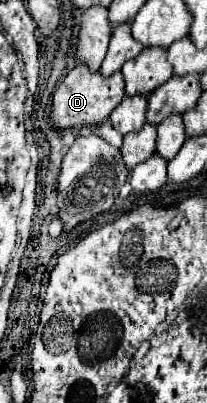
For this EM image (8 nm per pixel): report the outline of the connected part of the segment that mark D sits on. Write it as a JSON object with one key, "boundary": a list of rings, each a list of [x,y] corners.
{"boundary":[[[79,65],[67,73],[67,77],[57,85],[53,93],[53,105],[49,111],[49,121],[57,131],[67,131],[81,125],[99,125],[105,121],[111,111],[121,103],[125,95],[123,75],[115,73],[109,79],[103,79],[101,73],[89,73],[85,65]]]}

